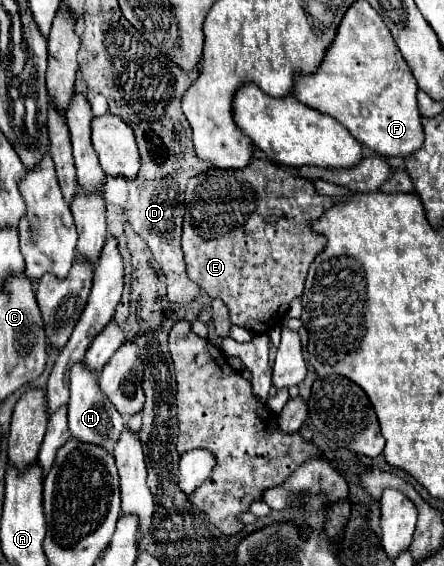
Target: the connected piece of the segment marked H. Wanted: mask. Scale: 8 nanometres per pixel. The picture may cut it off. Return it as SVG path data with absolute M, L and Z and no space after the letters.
M77 363L71 369L71 379L69 379L69 389L71 389L71 399L69 399L69 431L75 441L81 443L91 443L99 445L101 449L107 449L107 453L113 455L115 451L115 441L119 441L119 433L123 433L123 417L117 413L117 409L107 401L107 397L101 393L97 379L89 373L85 363Z

